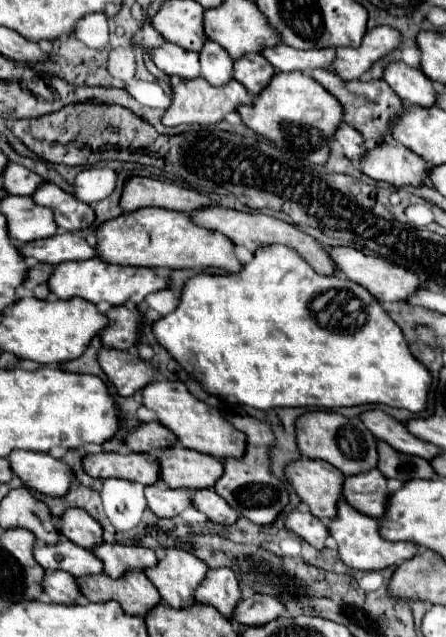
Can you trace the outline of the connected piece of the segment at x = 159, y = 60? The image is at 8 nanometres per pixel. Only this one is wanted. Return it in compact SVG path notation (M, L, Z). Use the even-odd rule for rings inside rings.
M163 43L161 47L155 47L151 53L153 63L165 71L167 75L179 75L183 79L195 79L199 77L199 55L195 51L185 51L183 47L177 47L175 43ZM163 45L173 45L169 51L163 51Z

